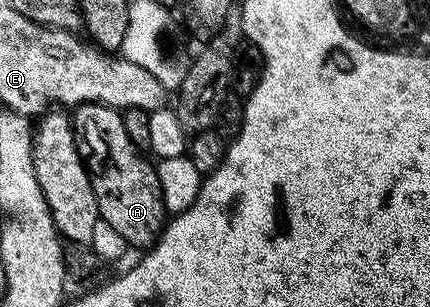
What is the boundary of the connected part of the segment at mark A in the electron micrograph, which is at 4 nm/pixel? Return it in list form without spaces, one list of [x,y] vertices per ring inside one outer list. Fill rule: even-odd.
[[[101,103],[80,104],[73,112],[73,127],[75,130],[75,145],[81,154],[84,166],[87,168],[93,186],[93,194],[97,198],[99,219],[109,222],[109,225],[113,226],[117,234],[121,234],[121,238],[132,249],[150,249],[158,242],[159,236],[163,233],[169,213],[167,207],[163,205],[161,182],[159,181],[156,165],[154,163],[150,164],[143,157],[146,155],[129,138],[129,134],[125,134],[122,111]]]

